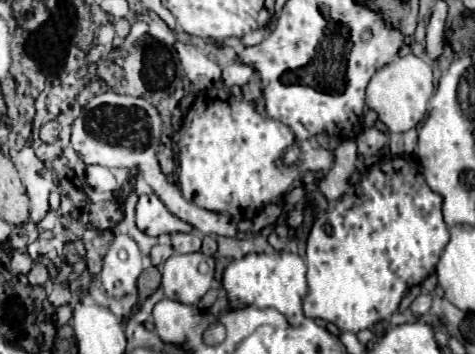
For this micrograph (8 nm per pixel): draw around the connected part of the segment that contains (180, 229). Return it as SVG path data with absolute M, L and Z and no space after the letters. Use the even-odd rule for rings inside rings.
M155 193L139 197L139 201L137 201L137 221L135 223L143 233L147 233L151 237L171 235L171 233L191 233L193 231L193 225L175 217L159 201L159 197Z

